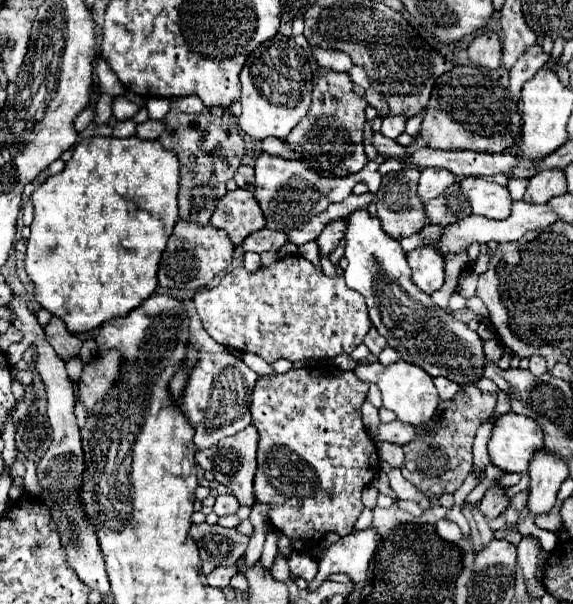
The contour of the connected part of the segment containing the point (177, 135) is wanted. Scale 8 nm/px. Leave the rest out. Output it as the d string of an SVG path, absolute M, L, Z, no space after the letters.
M171 108L163 118L165 130L157 142L171 150L181 164L181 188L179 188L179 218L207 224L213 210L227 194L227 182L247 156L245 140L239 136L237 118L229 108L203 108L199 114L185 114Z

